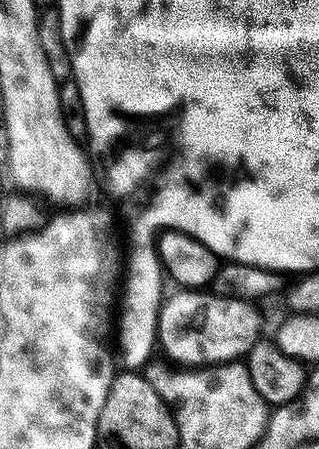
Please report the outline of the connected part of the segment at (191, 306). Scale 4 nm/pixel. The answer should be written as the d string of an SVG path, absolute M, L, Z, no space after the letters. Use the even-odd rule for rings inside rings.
M176 291L169 296L160 306L160 318L158 319L159 348L172 361L177 361L180 367L207 367L219 365L225 361L235 361L243 358L250 351L255 341L261 340L260 313L251 301L242 299L230 299L219 297L211 291Z

